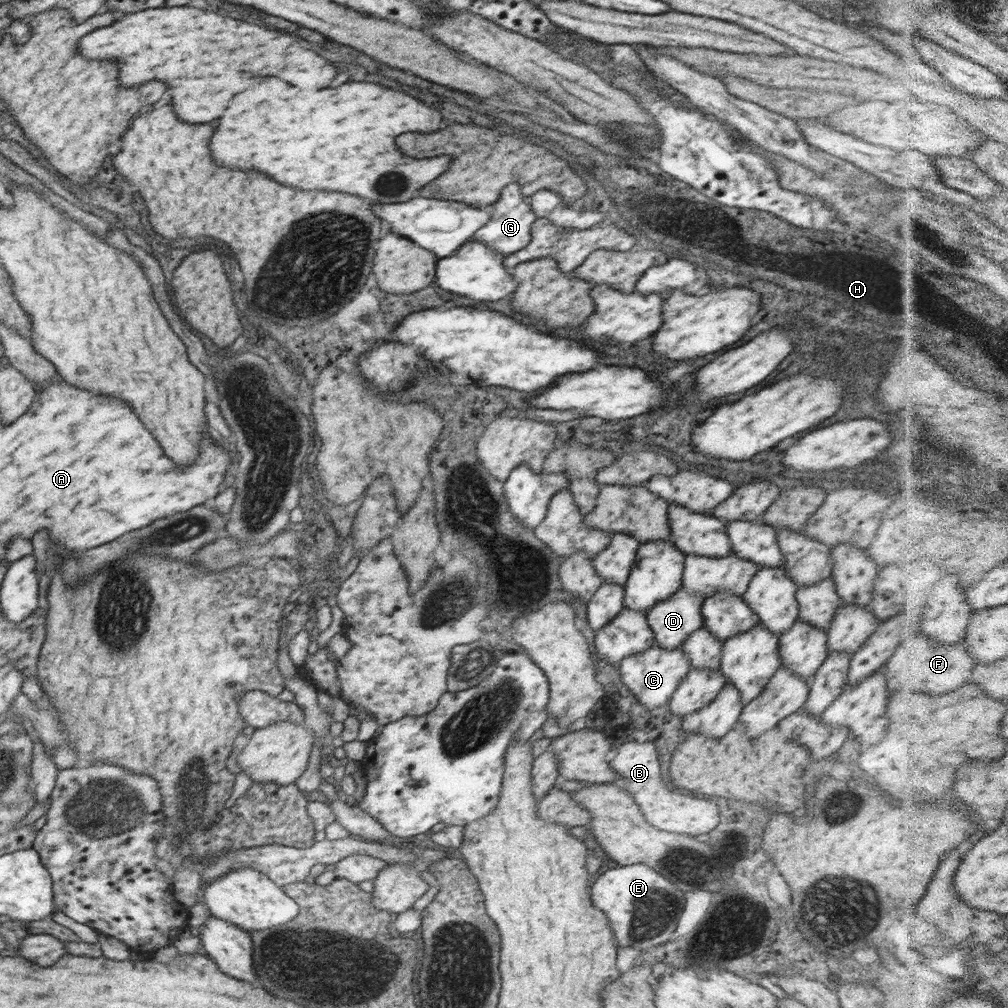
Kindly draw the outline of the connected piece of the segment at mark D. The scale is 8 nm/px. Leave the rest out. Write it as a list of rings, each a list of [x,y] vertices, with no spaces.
[[[680,587],[673,596],[657,603],[646,613],[648,625],[654,633],[655,644],[666,651],[681,649],[682,643],[689,638],[696,629],[703,627],[701,608],[704,598],[690,593],[690,590]]]

